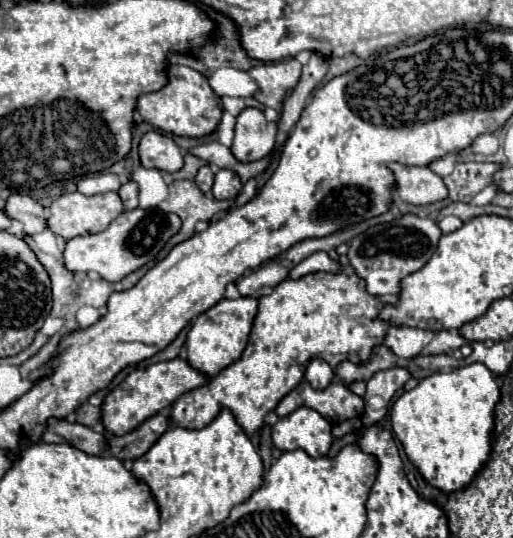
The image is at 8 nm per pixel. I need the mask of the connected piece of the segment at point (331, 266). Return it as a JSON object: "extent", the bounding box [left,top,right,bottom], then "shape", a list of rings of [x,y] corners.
{"extent":[290,251,342,281],"shape":[[[320,251],[320,253],[314,253],[310,255],[308,259],[304,259],[300,265],[296,265],[292,271],[290,271],[290,279],[296,281],[296,277],[306,277],[308,273],[318,273],[318,271],[326,271],[326,273],[340,273],[342,265],[338,261],[332,261],[328,257],[328,253]]]}

